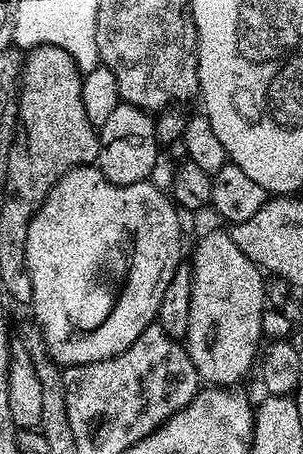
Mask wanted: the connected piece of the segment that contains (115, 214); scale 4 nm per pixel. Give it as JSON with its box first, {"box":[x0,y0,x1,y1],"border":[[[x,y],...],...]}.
{"box":[26,164,182,367],"border":[[[95,164],[77,165],[66,175],[58,179],[58,183],[46,195],[40,204],[40,210],[32,217],[30,227],[26,231],[26,267],[32,284],[32,299],[30,310],[34,316],[35,324],[39,325],[40,333],[44,336],[44,348],[49,357],[61,367],[70,365],[85,365],[102,359],[110,359],[138,339],[146,327],[156,321],[156,312],[162,303],[162,294],[165,293],[170,279],[174,279],[174,271],[182,264],[180,257],[180,242],[182,236],[178,227],[177,206],[171,196],[166,195],[151,180],[130,183],[128,186],[116,186],[103,177],[103,173]]]}

